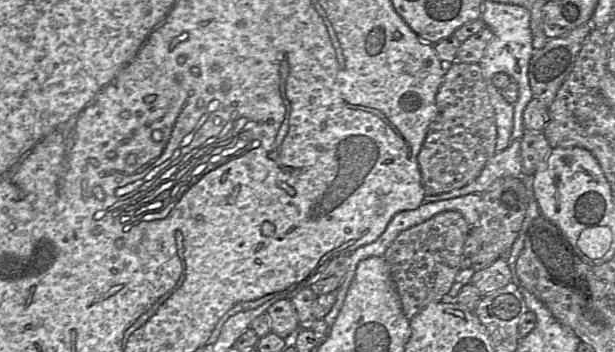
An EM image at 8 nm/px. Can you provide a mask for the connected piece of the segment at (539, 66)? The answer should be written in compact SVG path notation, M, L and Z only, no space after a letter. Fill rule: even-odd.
M590 20L571 31L567 36L552 38L547 41L543 48L533 50L528 67L528 79L533 97L542 102L546 107L552 104L557 91L572 71L583 41L593 28L595 27Z

